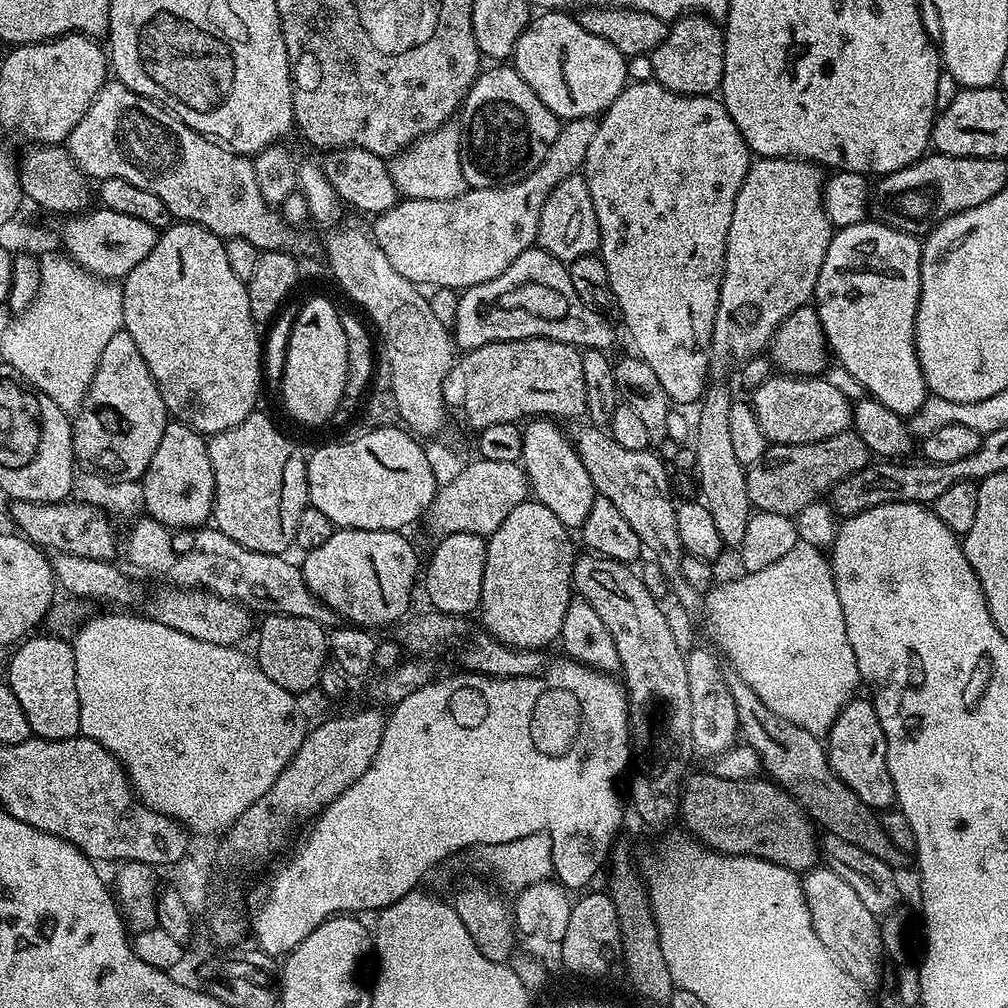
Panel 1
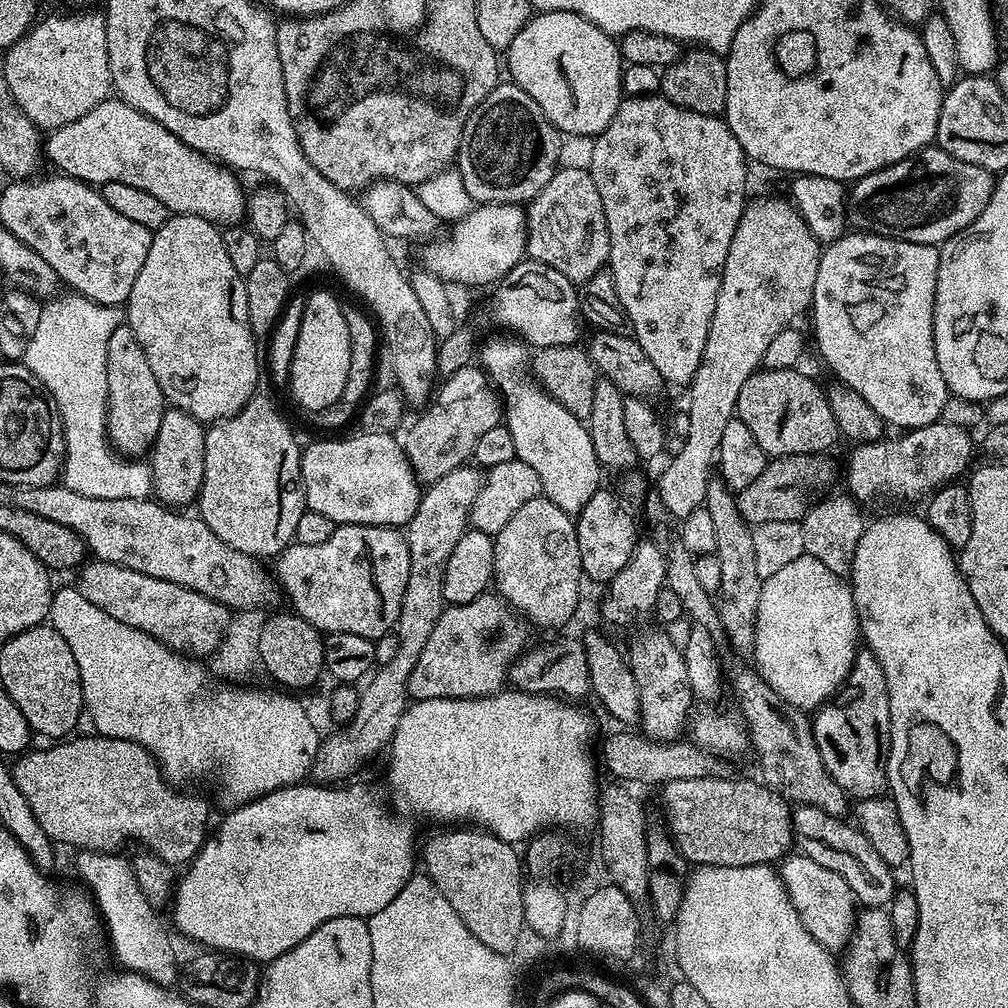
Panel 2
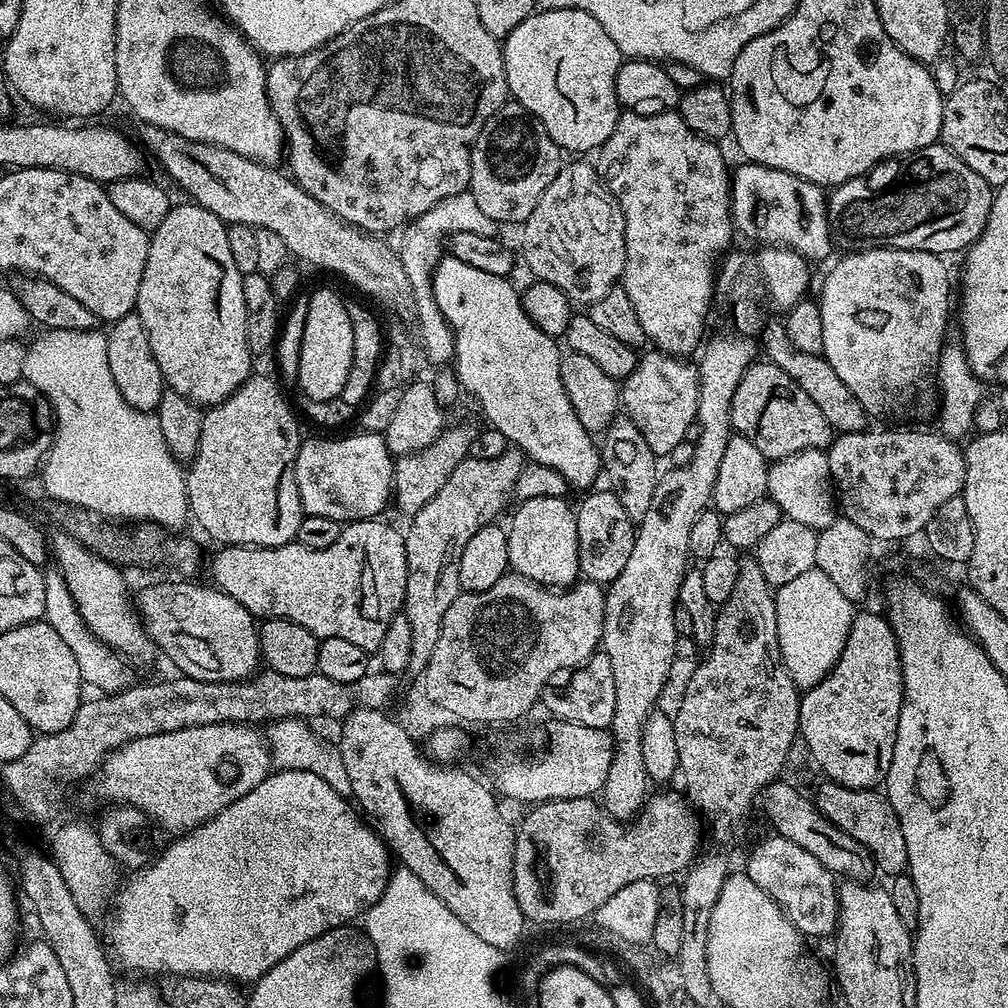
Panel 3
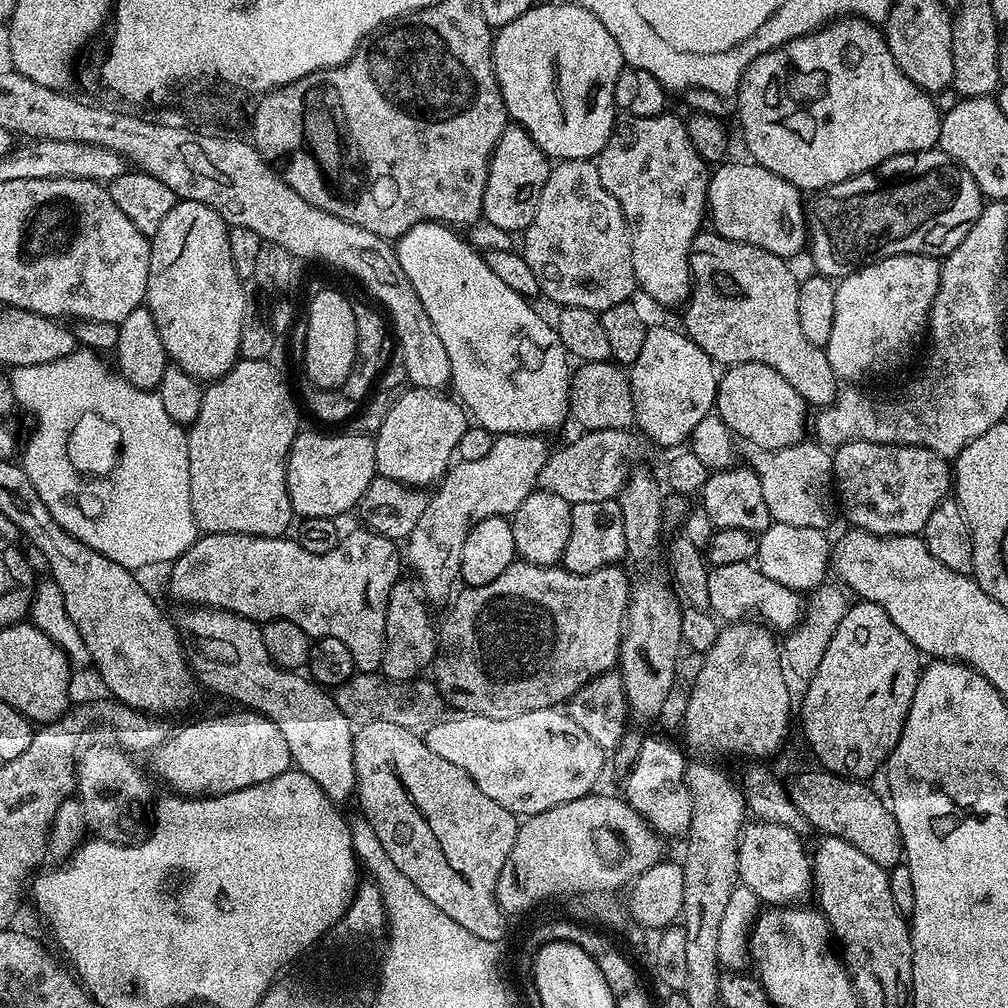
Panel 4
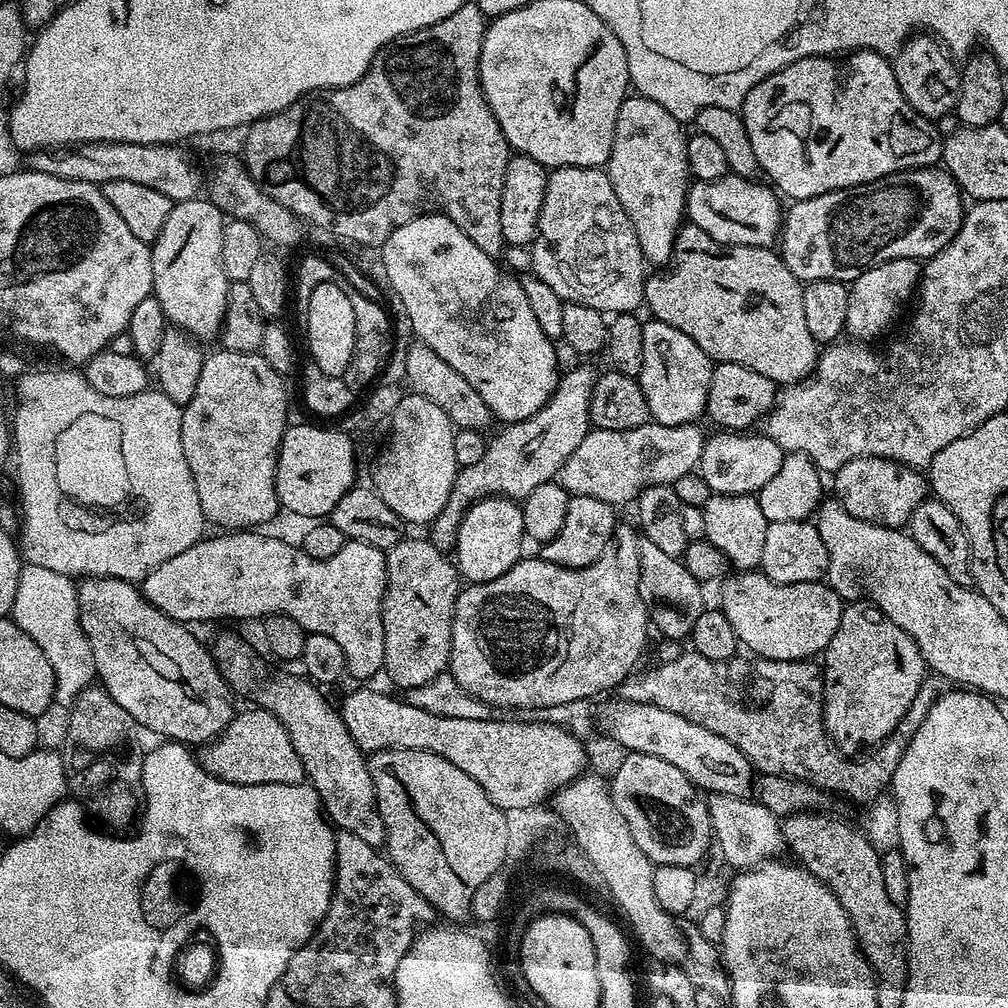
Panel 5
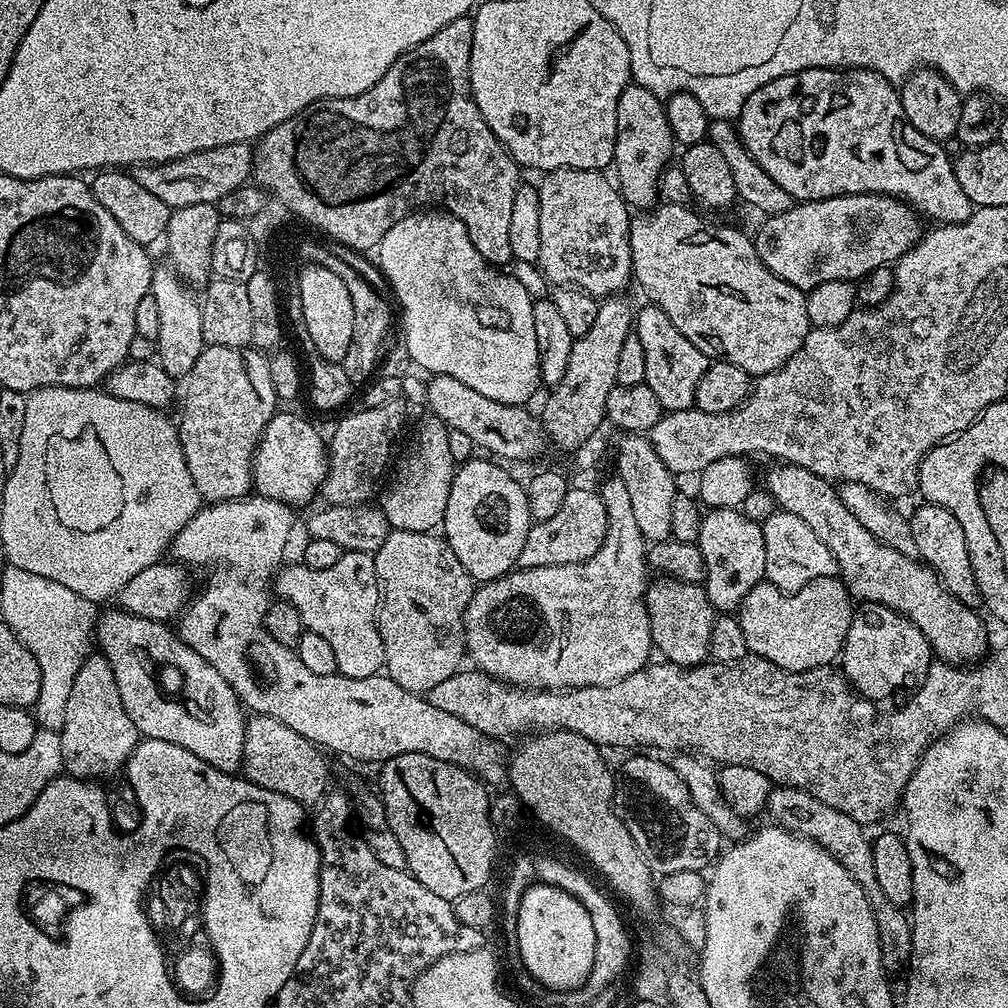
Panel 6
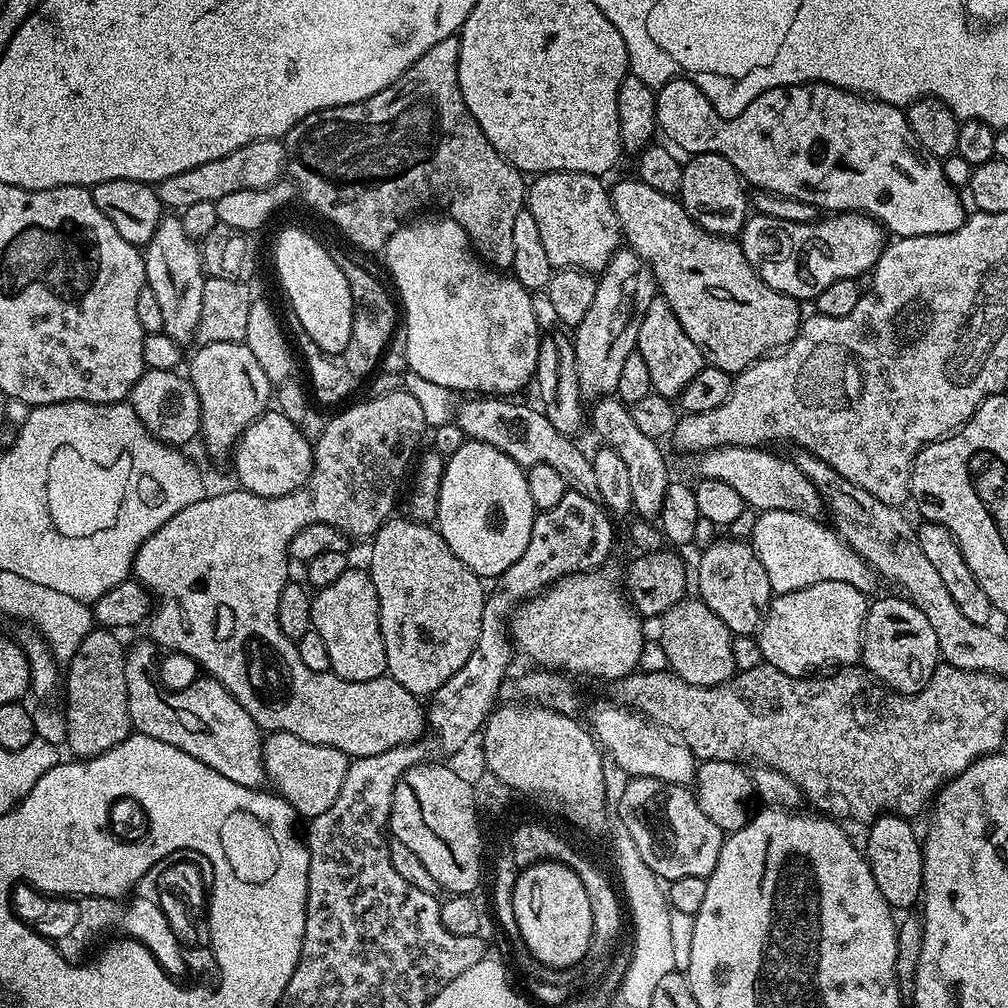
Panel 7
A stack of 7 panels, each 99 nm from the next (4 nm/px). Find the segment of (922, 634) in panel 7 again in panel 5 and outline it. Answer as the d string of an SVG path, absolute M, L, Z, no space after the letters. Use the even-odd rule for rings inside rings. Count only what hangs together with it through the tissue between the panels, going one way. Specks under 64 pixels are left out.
M852 602L845 607L842 618L838 622L838 630L834 630L834 638L830 638L827 648L822 653L822 671L824 673L824 728L828 732L828 737L836 745L836 749L849 758L879 746L900 725L900 719L910 710L918 690L926 679L926 665L914 638L910 638L910 634L906 634L902 626L894 626L894 622L890 622L890 618L882 614L882 610L867 602Z

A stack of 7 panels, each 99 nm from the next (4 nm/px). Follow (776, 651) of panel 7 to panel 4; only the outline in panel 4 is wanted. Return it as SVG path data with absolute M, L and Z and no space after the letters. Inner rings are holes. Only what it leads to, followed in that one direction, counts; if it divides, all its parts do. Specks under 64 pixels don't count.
M752 562L715 565L708 574L708 588L710 590L709 609L713 616L724 622L740 622L747 617L744 616L747 612L757 612L761 616L757 616L761 621L772 620L773 629L790 630L802 618L801 593L766 578L766 574L762 574L759 567Z

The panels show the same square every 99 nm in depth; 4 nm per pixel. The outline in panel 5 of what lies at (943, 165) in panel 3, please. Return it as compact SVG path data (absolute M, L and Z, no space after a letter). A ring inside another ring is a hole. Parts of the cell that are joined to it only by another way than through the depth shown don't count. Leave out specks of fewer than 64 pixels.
M933 166L931 168L907 168L905 172L895 172L889 176L878 178L869 184L859 184L853 188L843 188L842 190L830 190L826 194L818 194L814 198L797 200L791 207L792 209L790 209L789 212L787 209L787 211L783 213L782 231L778 237L778 248L784 257L785 266L789 268L801 282L807 282L809 280L842 280L851 282L857 280L867 268L872 268L875 264L884 264L887 260L910 258L911 260L927 262L931 260L933 256L937 256L939 252L956 237L958 230L964 225L966 200L952 175L943 167Z

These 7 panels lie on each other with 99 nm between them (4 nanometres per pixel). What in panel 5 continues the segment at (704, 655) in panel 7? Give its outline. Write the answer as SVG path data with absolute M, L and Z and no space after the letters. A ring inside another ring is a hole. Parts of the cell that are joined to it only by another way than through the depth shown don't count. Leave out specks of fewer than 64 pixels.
M641 539L638 545L638 554L640 555L640 593L645 604L653 609L664 608L660 613L653 615L650 620L651 627L656 628L664 636L669 636L672 640L680 640L691 637L692 627L702 614L706 607L704 601L704 592L701 581L686 570L683 559L665 554L663 550L658 550L654 542L647 539Z

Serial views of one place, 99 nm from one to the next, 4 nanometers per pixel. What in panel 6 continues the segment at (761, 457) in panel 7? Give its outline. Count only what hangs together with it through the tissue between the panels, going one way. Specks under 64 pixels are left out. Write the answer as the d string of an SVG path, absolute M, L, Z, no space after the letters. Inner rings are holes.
M780 462L772 467L776 468L769 470L763 487L772 496L775 507L802 518L802 522L818 534L818 539L834 554L838 579L847 586L853 601L881 604L906 617L922 630L941 661L955 665L976 662L989 651L988 632L980 621L981 613L965 608L954 594L947 592L933 568L876 540L874 534L846 510L846 502L842 502L840 489L833 481L810 474L810 470L796 464Z

